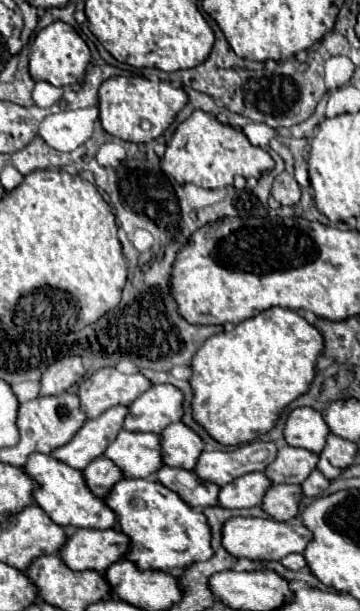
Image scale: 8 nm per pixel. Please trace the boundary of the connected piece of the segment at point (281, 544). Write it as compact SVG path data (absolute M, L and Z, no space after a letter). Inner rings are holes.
M230 518L222 528L222 546L234 558L248 560L282 560L292 552L304 552L304 546L312 540L312 534L302 524L284 524L272 518Z

